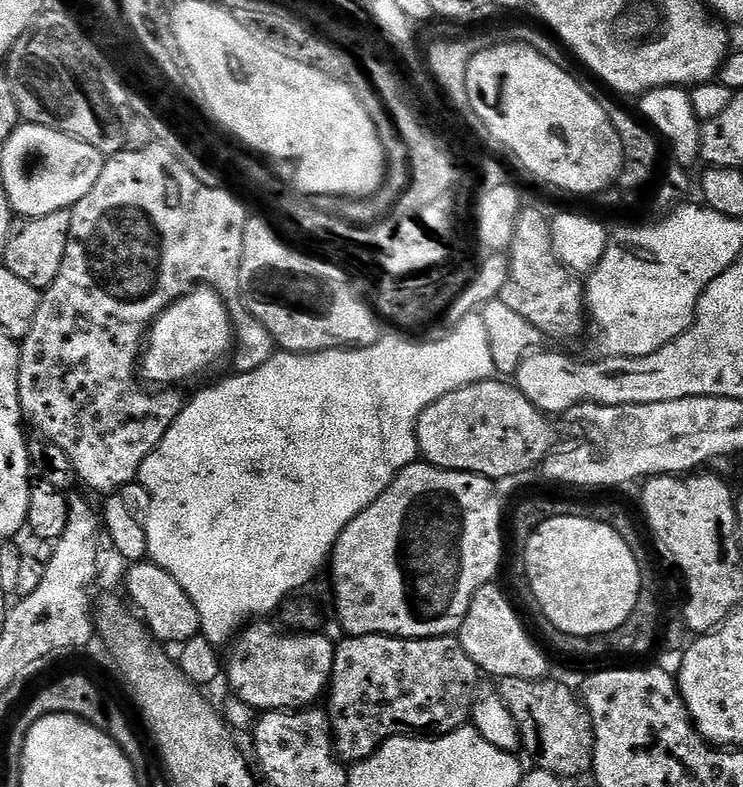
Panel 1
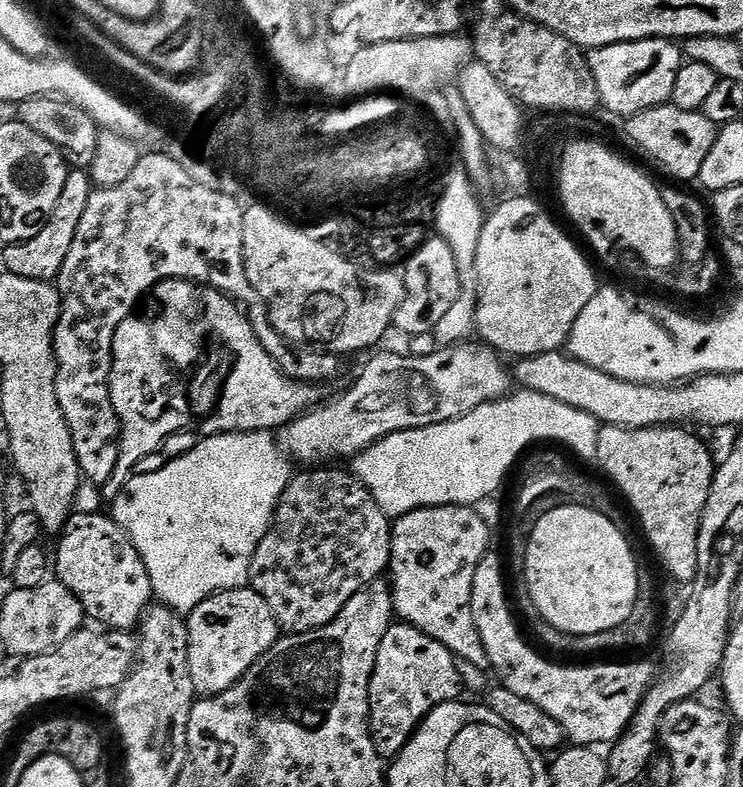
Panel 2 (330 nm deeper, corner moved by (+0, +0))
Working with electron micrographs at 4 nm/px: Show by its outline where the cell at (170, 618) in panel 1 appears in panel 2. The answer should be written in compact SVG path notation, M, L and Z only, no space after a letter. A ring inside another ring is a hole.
M76 512L68 519L64 531L58 537L60 545L54 552L54 576L61 584L64 584L82 602L85 617L89 621L97 620L97 625L108 630L128 632L139 625L145 610L150 607L154 600L150 574L146 570L146 562L138 554L134 542L125 532L117 526L111 515L95 512L94 514L82 514Z

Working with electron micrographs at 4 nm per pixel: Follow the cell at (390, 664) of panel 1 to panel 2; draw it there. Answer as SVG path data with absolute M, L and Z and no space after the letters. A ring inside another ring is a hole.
M392 623L386 630L386 638L382 638L382 646L378 646L378 658L368 687L368 727L372 729L372 741L380 757L394 758L398 755L432 710L453 703L459 692L462 692L462 685L452 651L412 624Z

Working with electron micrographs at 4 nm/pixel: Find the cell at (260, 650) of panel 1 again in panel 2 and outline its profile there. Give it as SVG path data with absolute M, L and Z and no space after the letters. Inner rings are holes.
M250 586L231 588L225 592L215 592L201 604L187 613L188 649L190 650L190 678L194 678L194 686L201 697L217 696L237 684L242 677L266 654L280 639L282 629L274 618L270 606L266 606L266 598L258 594Z

